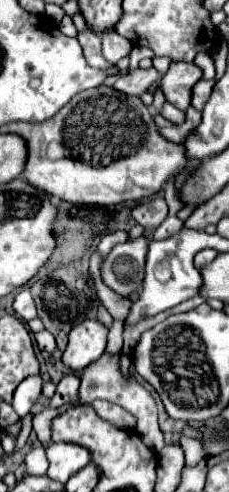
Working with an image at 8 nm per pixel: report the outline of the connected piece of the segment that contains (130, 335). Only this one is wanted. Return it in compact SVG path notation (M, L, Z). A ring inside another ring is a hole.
M169 311L159 313L159 315L153 315L153 317L147 317L147 319L141 319L141 321L135 323L135 325L125 325L125 329L123 329L123 341L125 341L125 343L123 343L123 353L131 355L133 349L135 349L135 345L137 345L137 341L139 341L139 335L141 335L145 329L151 329L153 325L157 325L159 321L163 321L167 315L169 315Z

